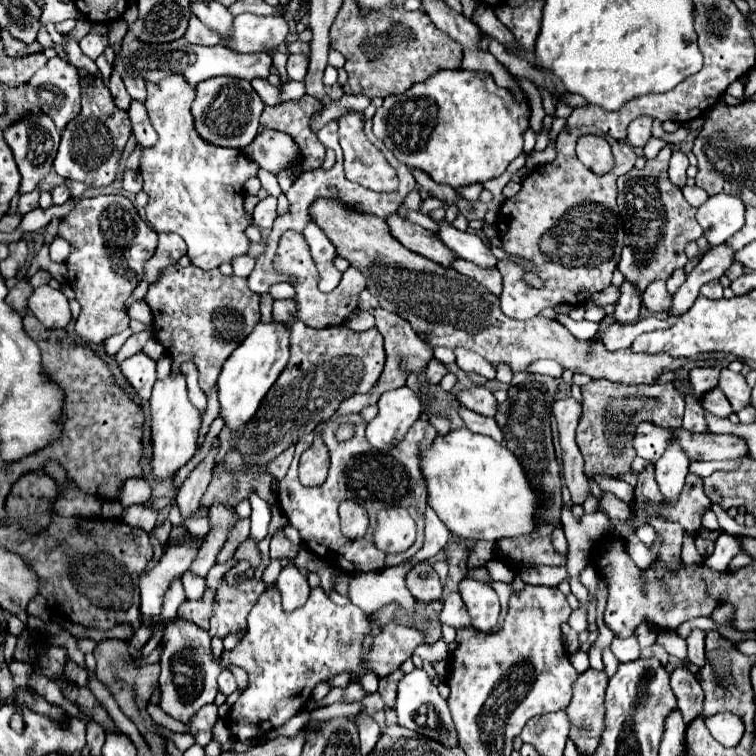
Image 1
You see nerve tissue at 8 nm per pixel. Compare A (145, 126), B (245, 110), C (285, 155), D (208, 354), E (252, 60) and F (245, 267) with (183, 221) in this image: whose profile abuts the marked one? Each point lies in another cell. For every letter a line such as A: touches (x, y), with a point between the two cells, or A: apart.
A: touches (152, 126)
B: touches (198, 131)
C: touches (252, 160)
D: touches (202, 268)
E: touches (179, 73)
F: touches (239, 256)

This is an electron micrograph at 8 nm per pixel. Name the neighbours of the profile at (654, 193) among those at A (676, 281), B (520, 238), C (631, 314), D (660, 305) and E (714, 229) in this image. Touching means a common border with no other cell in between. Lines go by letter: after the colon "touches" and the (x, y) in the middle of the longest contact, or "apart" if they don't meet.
A: touches (674, 271)
B: touches (620, 214)
C: touches (634, 284)
D: touches (652, 282)
E: touches (698, 222)

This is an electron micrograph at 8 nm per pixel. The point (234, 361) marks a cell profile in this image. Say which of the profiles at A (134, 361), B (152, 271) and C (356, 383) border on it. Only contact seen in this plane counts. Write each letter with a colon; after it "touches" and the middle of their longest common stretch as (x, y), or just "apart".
A: apart
B: apart
C: touches (274, 381)

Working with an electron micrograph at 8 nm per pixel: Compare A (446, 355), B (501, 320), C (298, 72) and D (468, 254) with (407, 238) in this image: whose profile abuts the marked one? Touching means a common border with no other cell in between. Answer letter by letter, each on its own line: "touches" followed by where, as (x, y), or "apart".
A: apart
B: touches (415, 252)
C: apart
D: touches (447, 246)

